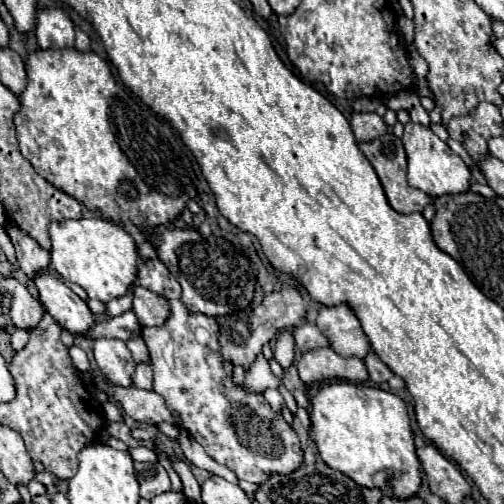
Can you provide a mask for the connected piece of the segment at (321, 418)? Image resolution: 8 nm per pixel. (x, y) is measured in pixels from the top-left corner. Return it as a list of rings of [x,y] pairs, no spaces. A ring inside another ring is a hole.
[[[346,381],[326,383],[310,399],[310,437],[322,461],[362,487],[380,487],[384,495],[408,499],[418,493],[422,467],[412,441],[404,401],[378,387]]]

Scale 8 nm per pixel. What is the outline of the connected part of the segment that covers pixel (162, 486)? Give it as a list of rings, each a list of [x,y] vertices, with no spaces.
[[[134,463],[134,469],[140,483],[140,495],[144,499],[170,491],[170,477],[160,463]]]

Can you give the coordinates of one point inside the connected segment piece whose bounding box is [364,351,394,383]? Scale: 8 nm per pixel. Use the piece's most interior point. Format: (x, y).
(378, 372)

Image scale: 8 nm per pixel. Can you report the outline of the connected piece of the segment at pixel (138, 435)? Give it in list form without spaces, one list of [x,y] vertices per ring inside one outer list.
[[[156,425],[136,427],[136,429],[132,431],[132,437],[134,437],[134,439],[142,439],[142,441],[154,441],[156,449],[162,449],[160,443],[156,443],[156,439],[158,439],[158,427],[156,427]]]

